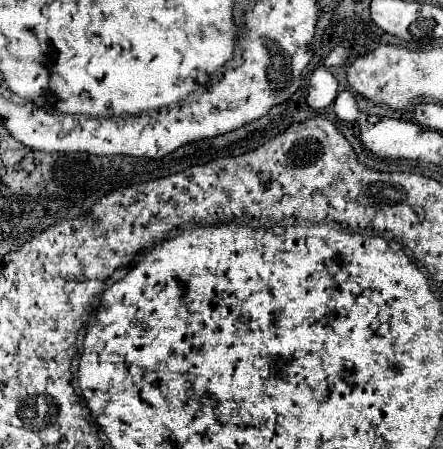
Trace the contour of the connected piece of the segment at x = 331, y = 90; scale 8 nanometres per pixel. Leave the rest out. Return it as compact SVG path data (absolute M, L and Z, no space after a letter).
M318 67L310 77L306 99L308 105L312 109L322 109L330 105L336 99L336 95L338 95L338 81L330 71L326 71L326 67Z

